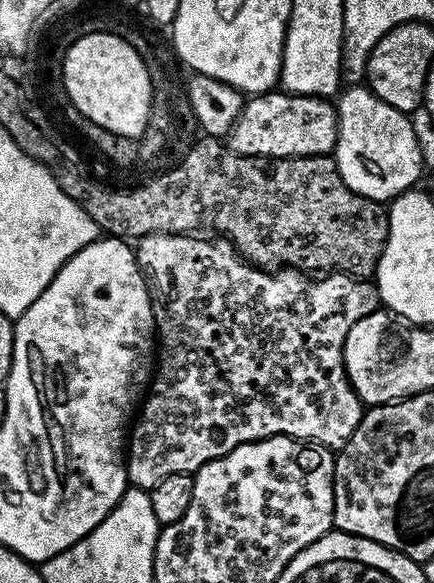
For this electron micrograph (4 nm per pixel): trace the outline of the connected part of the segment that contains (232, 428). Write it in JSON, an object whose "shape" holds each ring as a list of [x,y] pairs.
{"shape":[[[194,233],[143,235],[136,243],[136,258],[138,269],[146,281],[146,288],[150,290],[150,304],[154,310],[156,370],[137,416],[138,424],[136,419],[128,435],[126,477],[133,486],[149,489],[164,481],[164,477],[172,477],[172,473],[193,473],[208,461],[224,457],[240,445],[254,443],[258,439],[271,439],[274,435],[289,435],[291,439],[322,443],[331,449],[340,449],[349,441],[356,425],[360,425],[364,404],[346,376],[342,350],[346,344],[348,329],[352,329],[352,325],[356,325],[360,317],[368,317],[368,313],[379,310],[378,289],[369,278],[345,273],[326,273],[321,277],[311,277],[297,269],[278,269],[271,273],[245,262],[235,251],[233,243],[221,237],[199,237]]]}

